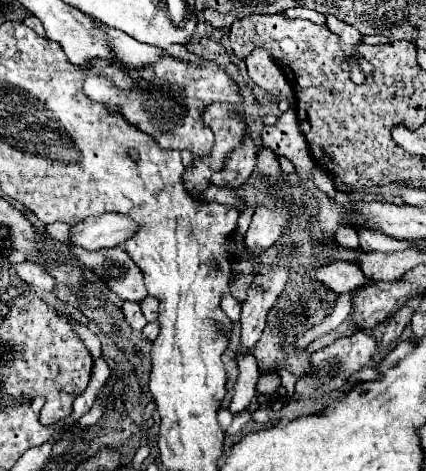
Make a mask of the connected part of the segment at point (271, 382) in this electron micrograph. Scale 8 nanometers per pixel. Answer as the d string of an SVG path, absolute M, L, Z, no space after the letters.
M276 372L260 376L260 380L256 384L256 390L258 390L258 394L278 394L278 390L280 390L280 376Z

